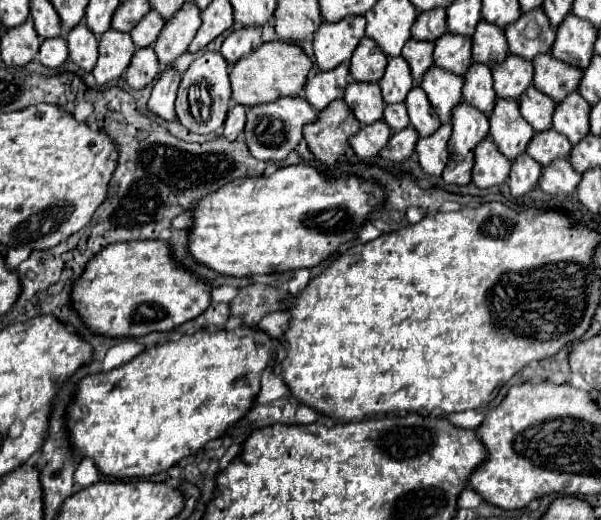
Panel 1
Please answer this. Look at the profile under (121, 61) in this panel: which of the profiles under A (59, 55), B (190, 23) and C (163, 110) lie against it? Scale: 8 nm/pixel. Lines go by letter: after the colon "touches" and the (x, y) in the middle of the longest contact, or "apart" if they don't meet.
A: apart
B: apart
C: apart

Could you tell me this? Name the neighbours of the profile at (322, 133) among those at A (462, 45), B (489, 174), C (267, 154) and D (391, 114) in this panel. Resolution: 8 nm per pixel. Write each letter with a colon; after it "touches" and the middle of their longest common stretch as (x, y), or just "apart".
A: apart
B: apart
C: touches (308, 124)
D: apart

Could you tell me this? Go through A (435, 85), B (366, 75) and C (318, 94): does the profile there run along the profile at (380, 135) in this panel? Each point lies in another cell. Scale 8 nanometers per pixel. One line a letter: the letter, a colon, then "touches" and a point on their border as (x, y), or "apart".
A: apart
B: apart
C: apart

